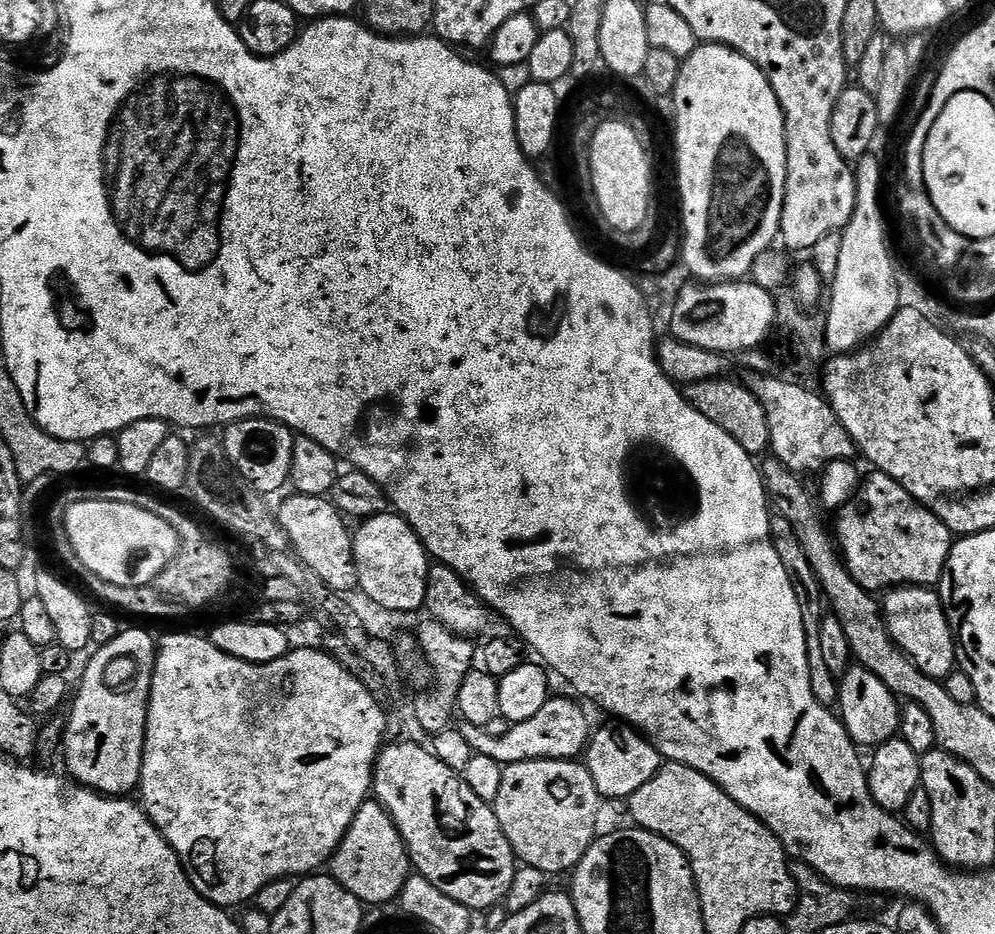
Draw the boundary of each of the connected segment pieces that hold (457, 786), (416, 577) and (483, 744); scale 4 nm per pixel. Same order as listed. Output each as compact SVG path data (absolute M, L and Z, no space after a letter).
M391 744L376 759L374 796L398 826L408 847L408 858L413 869L425 876L442 894L446 894L446 898L454 898L454 902L462 906L473 910L494 907L511 890L518 869L516 853L512 851L498 822L495 807L482 802L482 798L478 798L478 794L466 786L463 775L450 770L446 762L438 762L435 754L425 745L423 748L420 744Z
M391 511L368 518L358 528L352 538L352 553L360 579L359 591L399 614L421 611L426 598L430 557L415 530L403 516Z
M560 696L550 698L546 706L534 714L534 718L528 718L526 722L518 722L511 725L505 736L488 736L485 729L475 728L469 724L461 723L458 730L470 742L473 753L477 756L494 758L502 766L526 762L527 760L573 760L577 759L580 752L587 749L590 737L593 735L593 725L588 725L588 716L575 704L575 699L567 700Z

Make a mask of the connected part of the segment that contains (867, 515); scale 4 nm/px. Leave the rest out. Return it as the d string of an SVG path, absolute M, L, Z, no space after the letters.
M879 470L871 474L872 480L865 479L856 497L839 509L836 528L834 524L834 536L848 573L873 594L905 586L936 586L945 579L954 534L897 480Z

